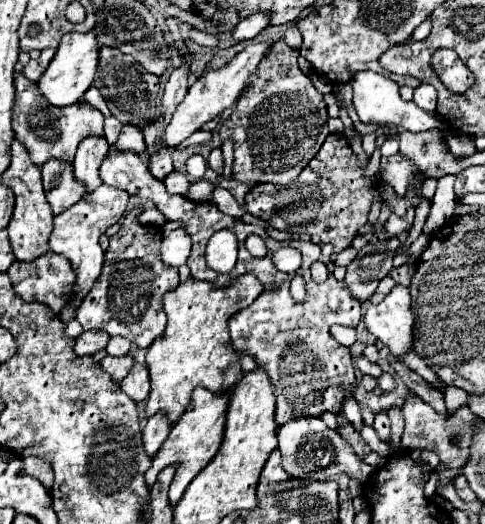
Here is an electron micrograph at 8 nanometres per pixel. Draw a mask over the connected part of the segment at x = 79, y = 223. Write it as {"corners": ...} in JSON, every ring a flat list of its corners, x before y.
{"corners":[[102,184,92,194,84,196,80,202,70,206,64,214,58,214,54,218,54,230,50,234,48,244,50,244,52,252,66,256,72,264,72,268,76,272,76,282,72,286,72,292,74,292,76,300,82,300,90,292,96,278,100,276,102,262,104,262,104,252,98,244,98,238,108,226,116,224,124,216,126,206,128,206,128,198,130,196,124,190]]}

